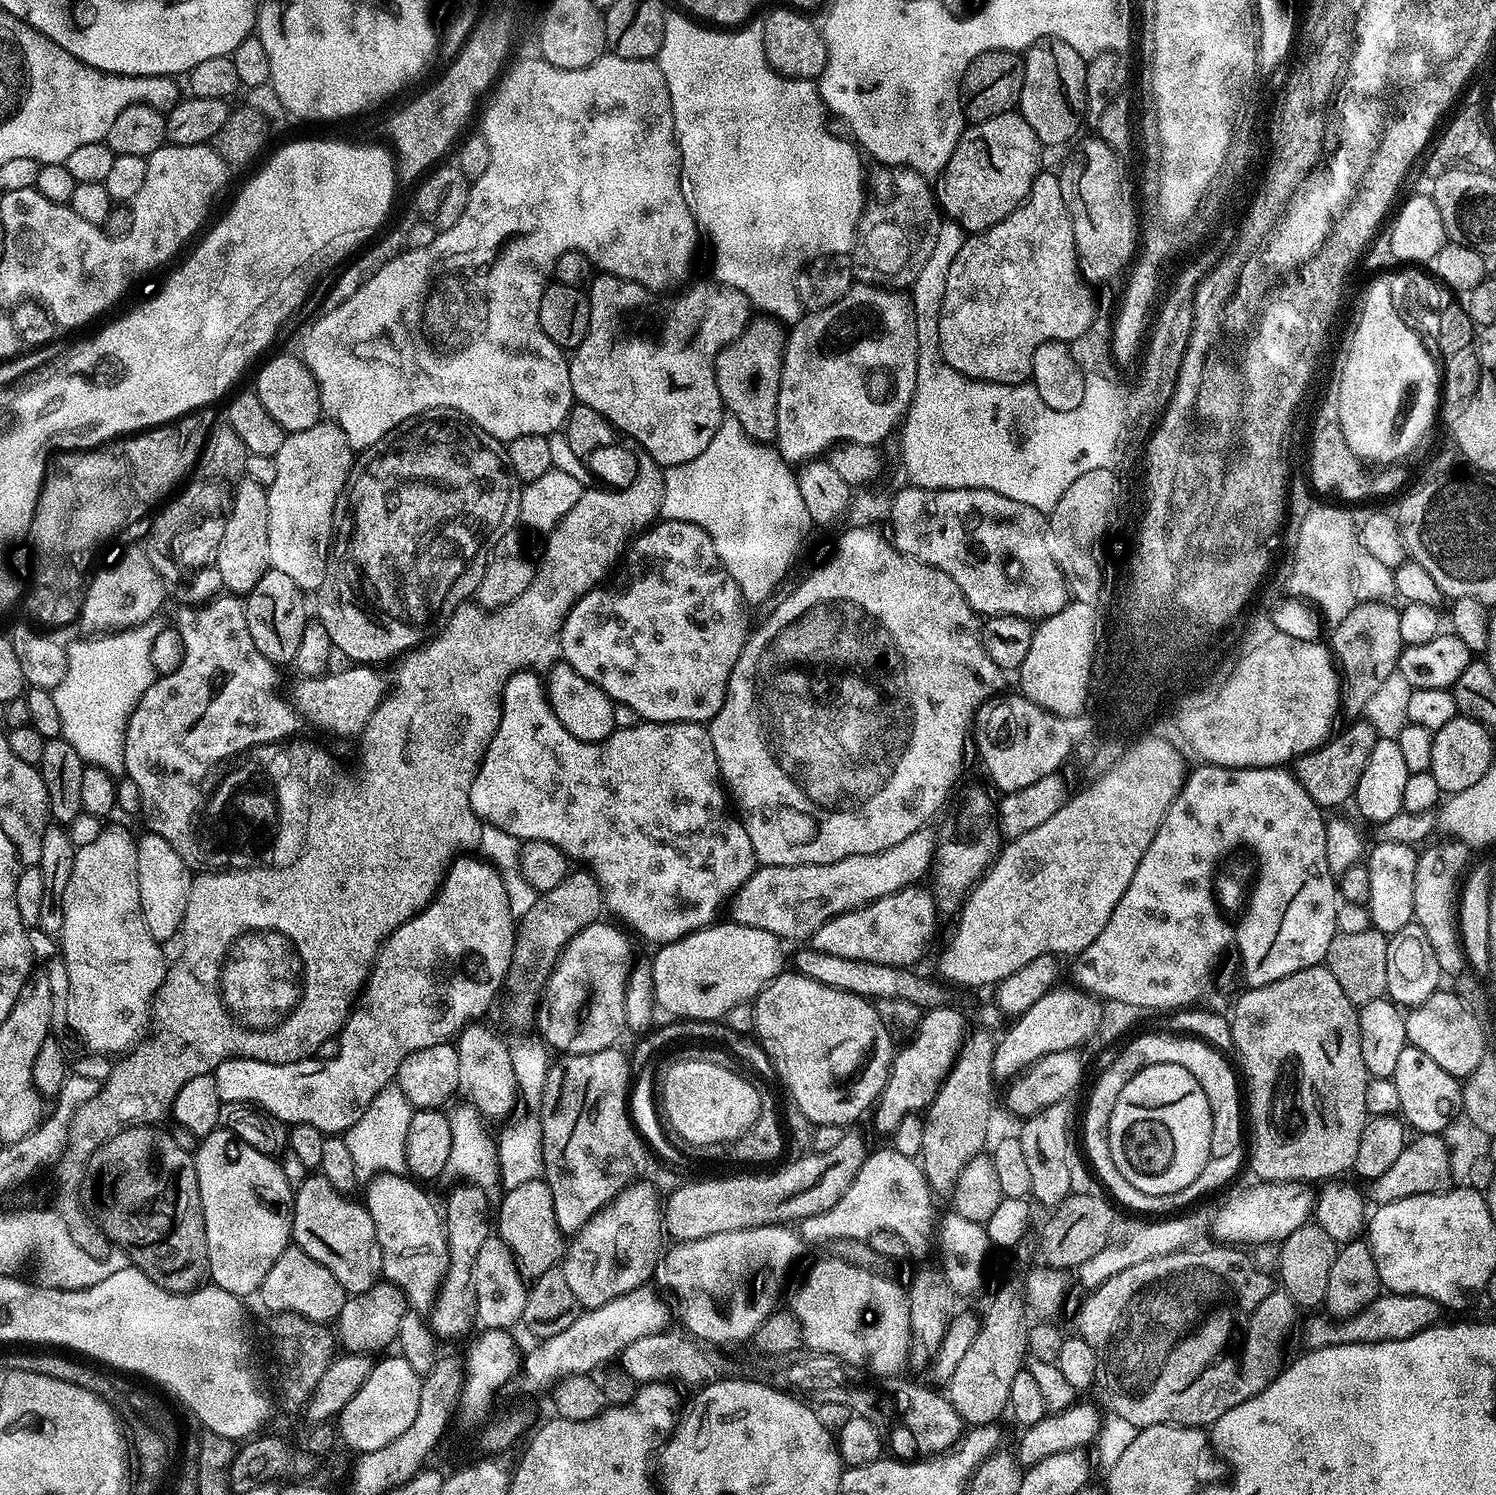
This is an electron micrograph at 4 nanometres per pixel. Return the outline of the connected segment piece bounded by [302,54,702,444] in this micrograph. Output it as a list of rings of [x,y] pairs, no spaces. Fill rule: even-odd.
[[[605,54],[585,68],[559,68],[542,58],[535,59],[524,60],[512,69],[508,68],[495,85],[496,97],[489,102],[488,109],[482,116],[482,123],[486,126],[484,138],[487,146],[490,146],[490,166],[486,166],[486,174],[482,174],[482,178],[471,181],[462,218],[458,218],[454,226],[437,231],[430,246],[408,248],[393,260],[388,260],[386,266],[382,266],[378,274],[360,285],[357,292],[352,292],[343,303],[331,307],[330,312],[322,315],[304,340],[302,359],[316,380],[320,411],[329,421],[337,422],[347,440],[353,444],[380,441],[402,422],[418,413],[427,412],[430,408],[449,408],[460,412],[467,420],[473,420],[475,424],[482,426],[486,434],[505,442],[522,438],[522,434],[551,437],[552,432],[559,433],[565,427],[574,403],[568,369],[570,360],[565,349],[546,338],[546,330],[542,330],[538,322],[538,306],[542,302],[544,289],[553,279],[558,258],[567,252],[581,252],[592,260],[601,273],[633,280],[657,294],[671,293],[668,291],[678,287],[692,268],[692,255],[700,240],[702,244],[702,233],[692,216],[692,207],[682,194],[680,148],[676,144],[670,94],[659,63],[655,59],[635,60]]]

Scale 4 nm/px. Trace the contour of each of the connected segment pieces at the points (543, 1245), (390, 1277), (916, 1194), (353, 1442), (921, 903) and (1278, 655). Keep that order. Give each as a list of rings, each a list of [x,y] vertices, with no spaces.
[[[537,1178],[530,1182],[522,1182],[522,1186],[514,1186],[503,1193],[500,1200],[500,1239],[510,1246],[510,1250],[516,1259],[518,1270],[526,1278],[535,1278],[546,1274],[546,1270],[557,1267],[563,1261],[566,1251],[566,1236],[560,1231],[558,1222],[554,1218],[554,1198],[547,1180]]]
[[[394,1172],[379,1173],[367,1181],[366,1207],[374,1222],[376,1241],[382,1250],[383,1279],[387,1283],[397,1284],[402,1289],[411,1311],[428,1314],[431,1313],[432,1304],[440,1292],[440,1284],[444,1281],[450,1254],[448,1253],[448,1237],[444,1230],[441,1209],[435,1208],[431,1198],[419,1187],[423,1188],[415,1179],[409,1178],[407,1175]]]
[[[885,1146],[877,1152],[869,1151],[853,1184],[838,1198],[838,1202],[817,1216],[806,1217],[799,1221],[798,1231],[800,1237],[812,1245],[820,1244],[823,1240],[867,1241],[868,1237],[878,1230],[891,1230],[894,1234],[898,1234],[898,1238],[902,1238],[902,1242],[906,1242],[909,1253],[913,1257],[920,1256],[927,1250],[928,1239],[931,1238],[932,1231],[936,1228],[936,1208],[932,1205],[932,1199],[934,1199],[934,1193],[928,1186],[923,1167],[915,1159],[907,1157],[906,1154],[900,1154],[894,1147]]]
[[[399,1354],[385,1355],[385,1360],[377,1359],[373,1363],[366,1382],[346,1402],[338,1417],[338,1436],[356,1452],[373,1452],[380,1454],[382,1446],[390,1446],[398,1434],[403,1434],[414,1423],[418,1414],[418,1398],[422,1395],[420,1385],[422,1377],[414,1374],[410,1362]]]
[[[909,886],[878,898],[864,908],[830,918],[830,922],[818,926],[816,933],[810,937],[810,947],[822,954],[864,960],[868,964],[885,964],[895,968],[916,966],[938,919],[931,895],[923,890],[920,886]]]
[[[1271,622],[1265,623],[1266,626],[1261,632],[1256,632],[1248,640],[1248,645],[1239,653],[1239,665],[1236,667],[1235,675],[1224,688],[1221,699],[1208,707],[1207,713],[1211,720],[1207,727],[1197,727],[1192,732],[1191,743],[1197,746],[1199,753],[1202,754],[1204,764],[1220,764],[1224,768],[1274,768],[1284,766],[1295,761],[1297,756],[1305,756],[1306,753],[1312,752],[1315,748],[1323,748],[1333,735],[1334,727],[1332,723],[1336,720],[1336,711],[1339,713],[1342,708],[1342,676],[1338,671],[1338,665],[1330,651],[1327,643],[1322,644],[1319,639],[1312,641],[1303,641],[1300,638],[1290,637],[1289,634],[1283,633],[1276,628]]]

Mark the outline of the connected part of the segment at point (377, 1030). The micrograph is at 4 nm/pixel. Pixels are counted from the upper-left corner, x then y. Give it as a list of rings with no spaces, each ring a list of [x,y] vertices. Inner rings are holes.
[[[453,859],[430,903],[414,919],[398,926],[380,947],[358,1003],[338,1033],[338,1055],[309,1058],[293,1064],[267,1064],[239,1058],[224,1060],[214,1073],[221,1101],[259,1106],[288,1126],[309,1124],[318,1126],[318,1130],[326,1134],[347,1132],[358,1118],[362,1118],[366,1106],[370,1106],[376,1095],[395,1081],[398,1066],[402,1066],[404,1059],[426,1046],[449,1043],[469,1024],[479,1021],[491,1004],[493,1007],[503,989],[516,945],[516,924],[508,908],[505,885],[505,877],[483,859]]]

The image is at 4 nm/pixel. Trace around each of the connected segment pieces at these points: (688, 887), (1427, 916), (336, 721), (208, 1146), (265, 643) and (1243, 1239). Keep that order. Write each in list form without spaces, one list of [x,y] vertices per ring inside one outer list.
[[[525,670],[515,672],[508,679],[504,687],[504,703],[500,710],[500,725],[490,742],[490,746],[484,752],[476,770],[476,777],[470,786],[470,806],[474,814],[484,824],[492,824],[498,830],[506,834],[516,836],[520,842],[526,840],[545,840],[554,845],[561,854],[568,857],[569,861],[578,863],[598,882],[602,904],[617,916],[615,919],[621,925],[629,924],[640,936],[653,940],[653,945],[663,946],[672,940],[680,940],[683,936],[689,936],[691,932],[697,932],[699,928],[706,928],[717,919],[720,907],[727,905],[736,892],[752,876],[758,867],[758,861],[750,834],[746,834],[743,823],[735,815],[728,813],[724,800],[720,797],[722,792],[722,777],[718,758],[714,754],[712,739],[707,727],[702,724],[653,724],[651,722],[636,722],[633,728],[617,727],[604,740],[595,742],[574,738],[558,722],[558,718],[552,713],[552,708],[546,699],[546,688],[535,676],[535,671]]]
[[[1454,839],[1444,843],[1446,844],[1429,843],[1423,849],[1425,852],[1421,851],[1416,857],[1414,920],[1422,926],[1422,930],[1426,930],[1426,938],[1430,938],[1430,946],[1434,946],[1434,958],[1438,958],[1440,971],[1448,977],[1456,976],[1466,968],[1458,927],[1458,893],[1461,891],[1462,877],[1469,867],[1467,864],[1470,848]]]
[[[348,666],[341,672],[329,671],[323,676],[297,679],[292,688],[290,704],[301,717],[304,716],[316,728],[333,732],[336,736],[359,737],[370,722],[374,710],[378,710],[386,695],[386,680],[372,666]]]
[[[217,1126],[209,1134],[200,1149],[195,1149],[198,1190],[201,1194],[201,1210],[206,1226],[206,1250],[208,1251],[208,1276],[215,1287],[226,1290],[241,1298],[259,1293],[262,1278],[278,1254],[290,1247],[292,1240],[292,1201],[294,1188],[286,1182],[279,1163],[273,1157],[246,1146],[246,1142],[236,1139],[225,1129]]]
[[[272,568],[254,586],[252,592],[247,593],[244,613],[246,622],[250,630],[250,638],[254,638],[254,646],[258,646],[258,654],[262,654],[271,664],[283,666],[291,665],[298,654],[298,642],[302,642],[302,630],[308,625],[310,619],[310,608],[304,605],[305,593],[301,592],[299,586],[294,582],[294,578],[289,578],[287,574],[282,574],[282,570]]]
[[[1302,1180],[1252,1182],[1245,1192],[1230,1197],[1217,1210],[1212,1232],[1220,1239],[1217,1241],[1228,1246],[1283,1242],[1290,1234],[1294,1234],[1294,1230],[1313,1219],[1317,1195],[1317,1189],[1311,1183]]]

